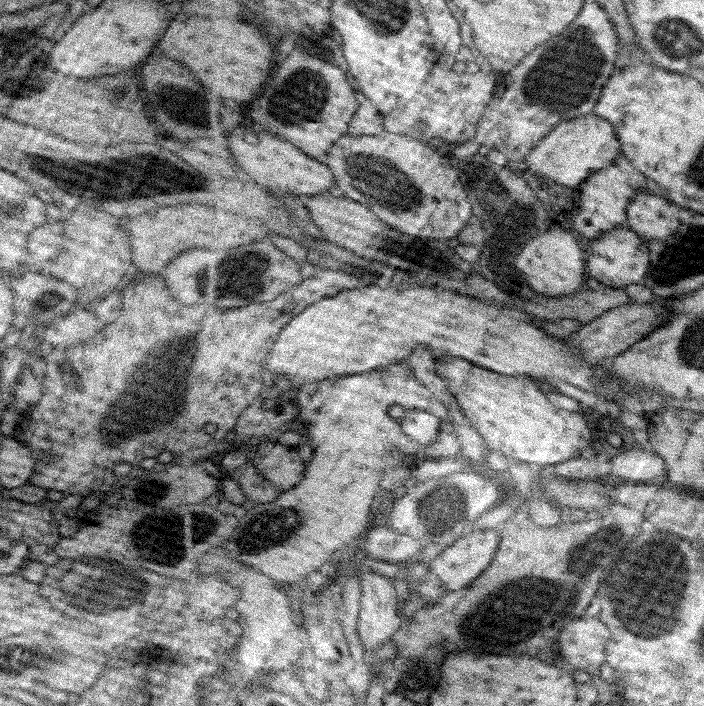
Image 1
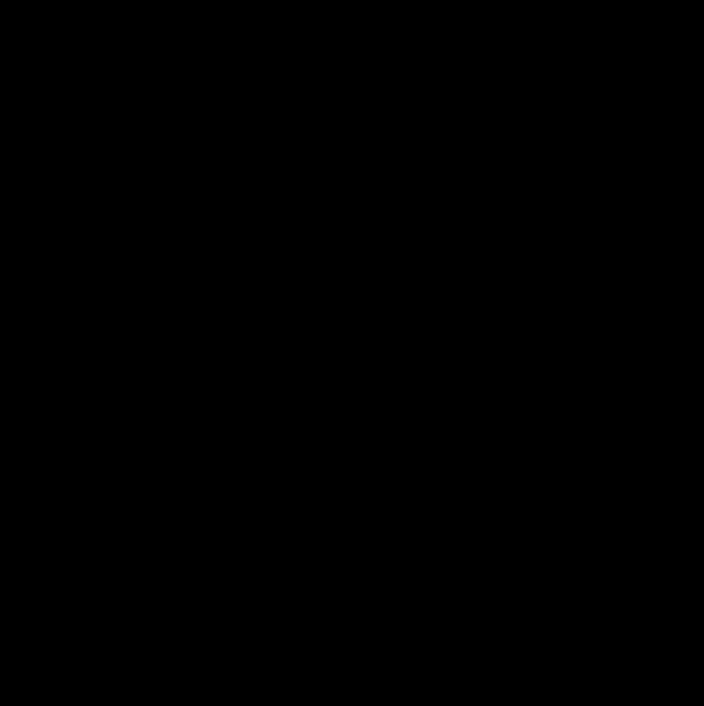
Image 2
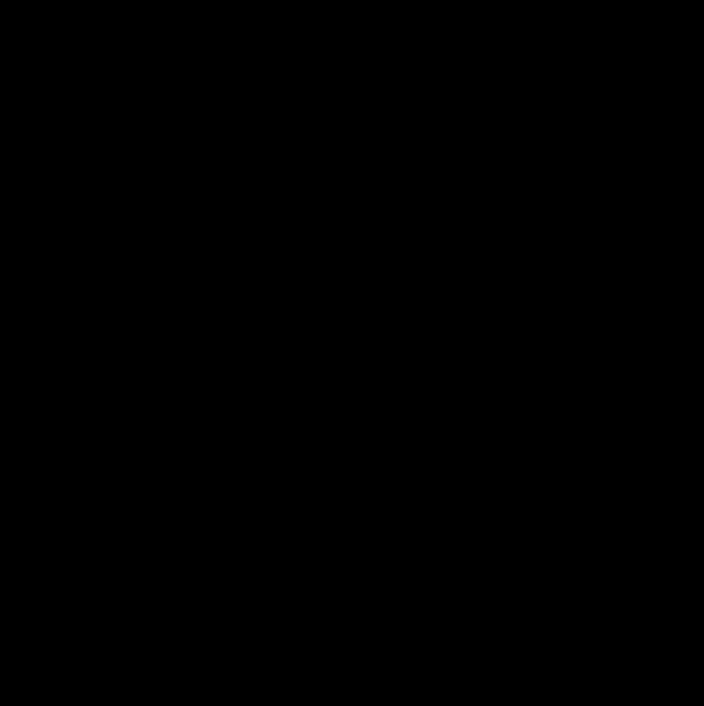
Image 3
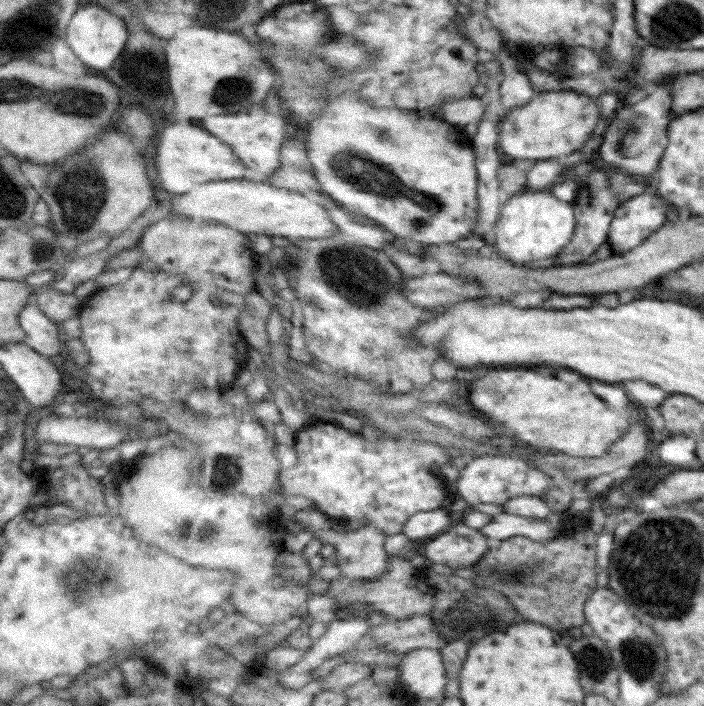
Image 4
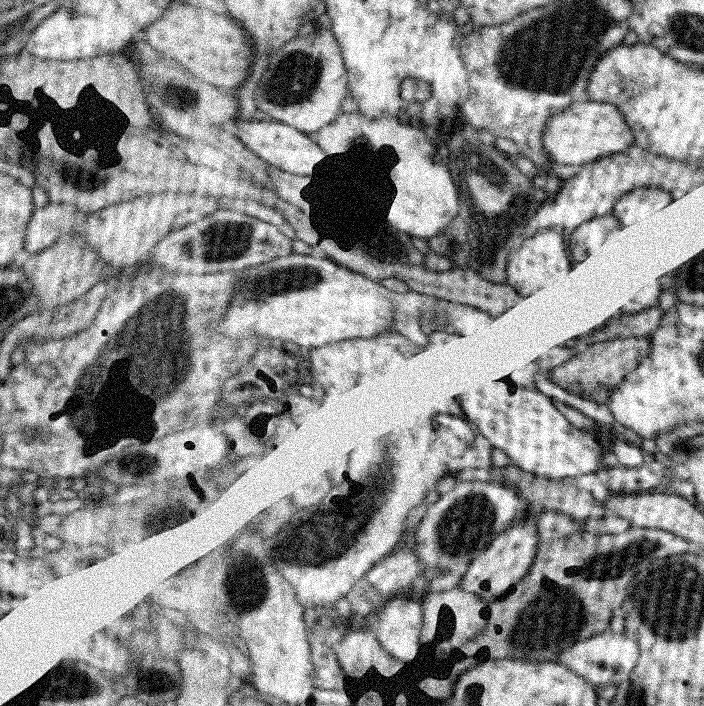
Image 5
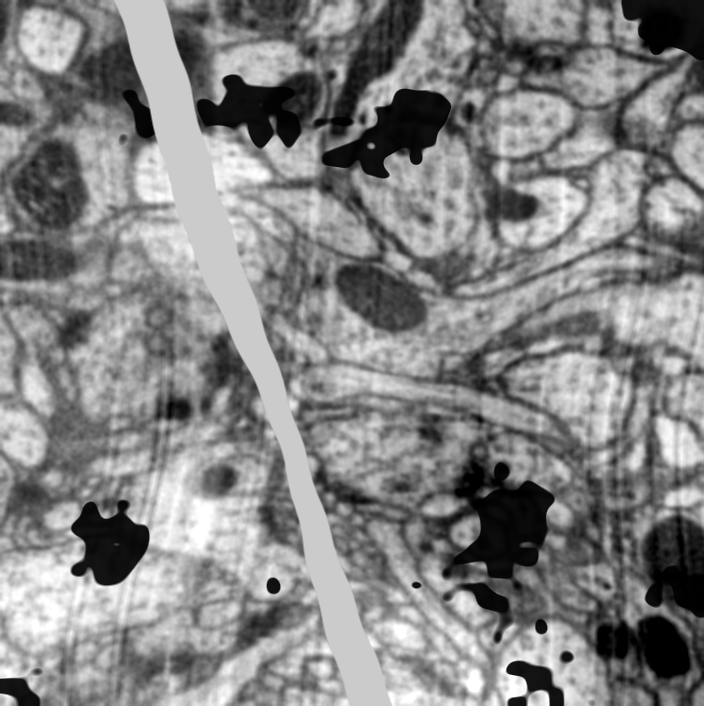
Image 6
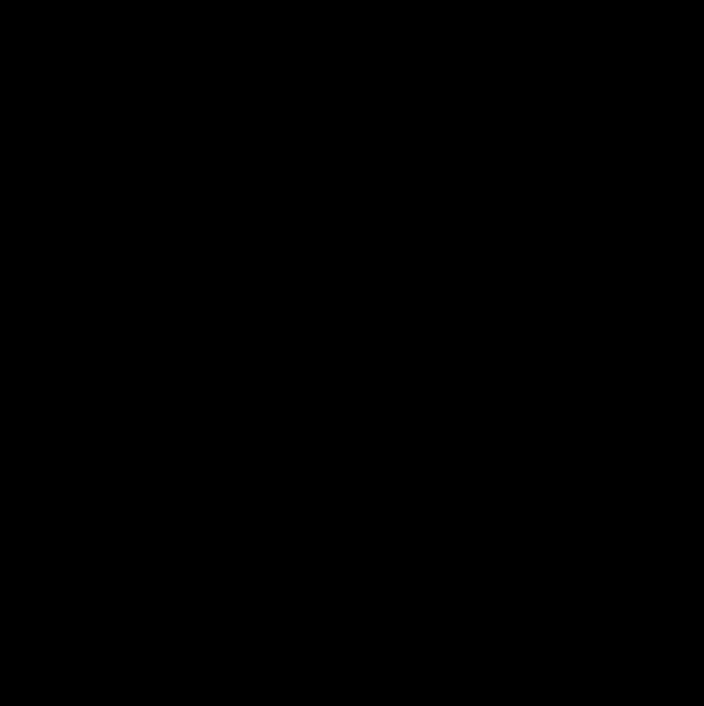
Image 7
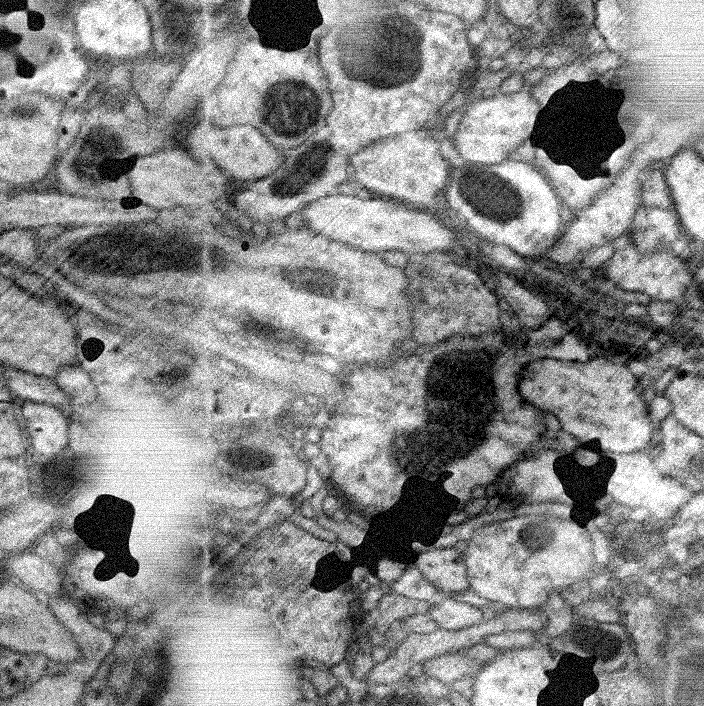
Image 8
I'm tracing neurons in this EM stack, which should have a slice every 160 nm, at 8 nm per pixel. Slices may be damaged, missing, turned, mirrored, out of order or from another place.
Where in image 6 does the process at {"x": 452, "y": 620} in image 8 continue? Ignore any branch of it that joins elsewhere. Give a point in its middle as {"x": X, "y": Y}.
{"x": 466, "y": 604}

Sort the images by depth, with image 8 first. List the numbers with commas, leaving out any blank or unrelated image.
8, 6, 4, 1, 5

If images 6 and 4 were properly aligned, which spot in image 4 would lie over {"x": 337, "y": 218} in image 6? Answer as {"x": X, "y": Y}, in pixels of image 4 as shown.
{"x": 301, "y": 205}

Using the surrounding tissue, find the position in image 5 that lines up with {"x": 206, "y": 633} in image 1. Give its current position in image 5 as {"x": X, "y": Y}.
{"x": 223, "y": 666}

